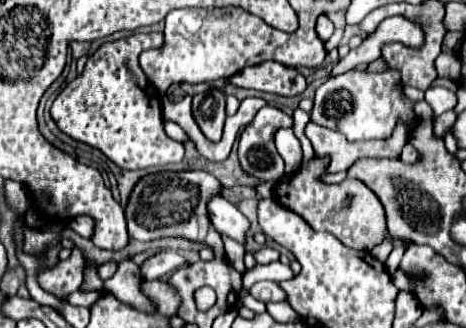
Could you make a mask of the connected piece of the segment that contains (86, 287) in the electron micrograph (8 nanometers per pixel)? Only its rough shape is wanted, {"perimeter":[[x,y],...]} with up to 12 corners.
{"perimeter":[[87,263],[83,291],[101,291],[103,281],[97,277],[97,267]]}

